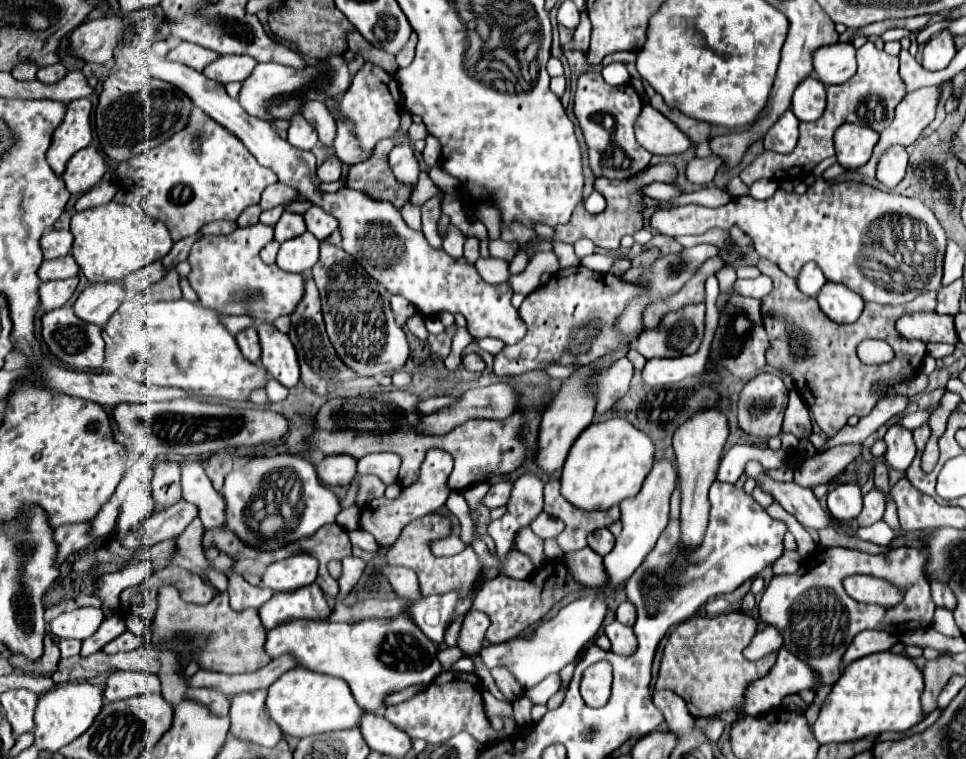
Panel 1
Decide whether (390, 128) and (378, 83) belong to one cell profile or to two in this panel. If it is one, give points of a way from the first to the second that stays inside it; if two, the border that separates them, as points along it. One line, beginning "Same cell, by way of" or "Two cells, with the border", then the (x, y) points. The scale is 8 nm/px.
Same cell, by way of (383, 107)

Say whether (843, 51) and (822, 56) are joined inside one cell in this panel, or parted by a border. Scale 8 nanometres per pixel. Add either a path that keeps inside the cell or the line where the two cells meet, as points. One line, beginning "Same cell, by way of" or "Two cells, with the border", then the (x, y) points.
Same cell, by way of (834, 56)

